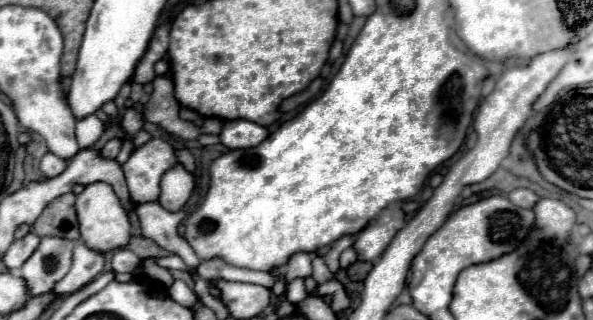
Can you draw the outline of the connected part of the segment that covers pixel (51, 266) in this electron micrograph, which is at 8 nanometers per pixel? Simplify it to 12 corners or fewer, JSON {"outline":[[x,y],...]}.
{"outline":[[44,237],[20,269],[28,297],[54,289],[74,241]]}

